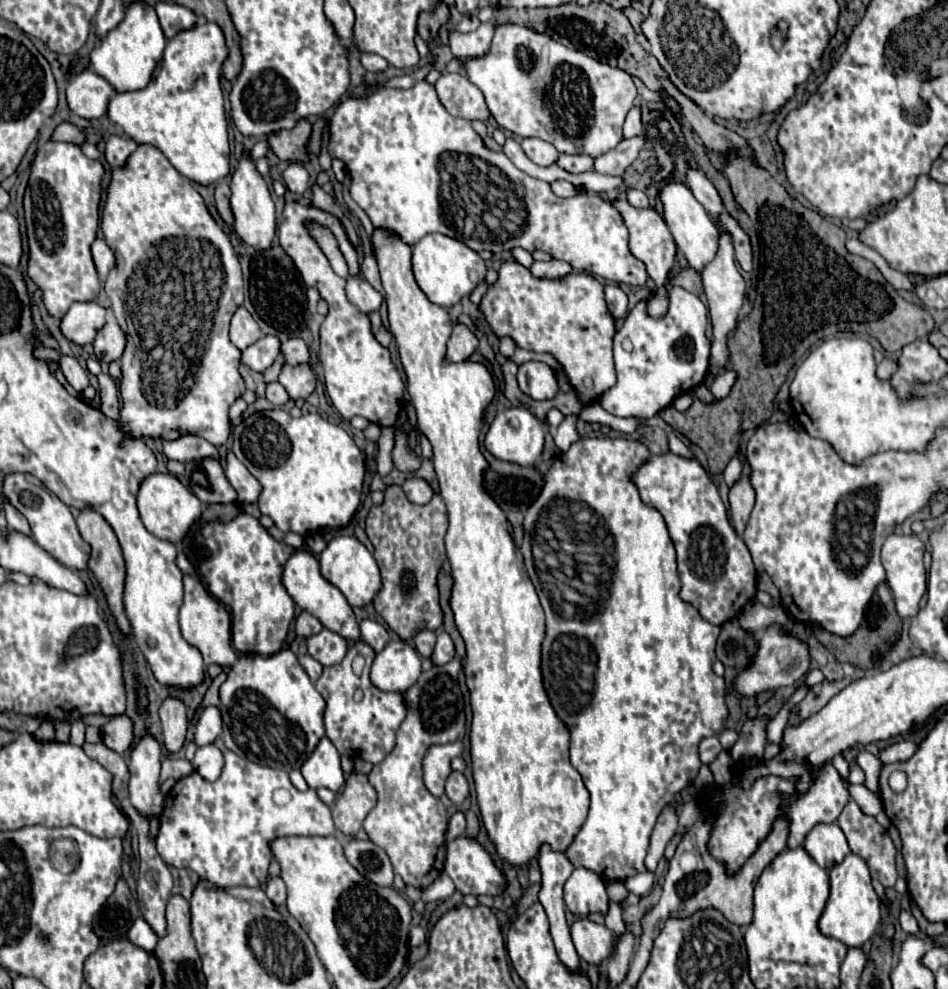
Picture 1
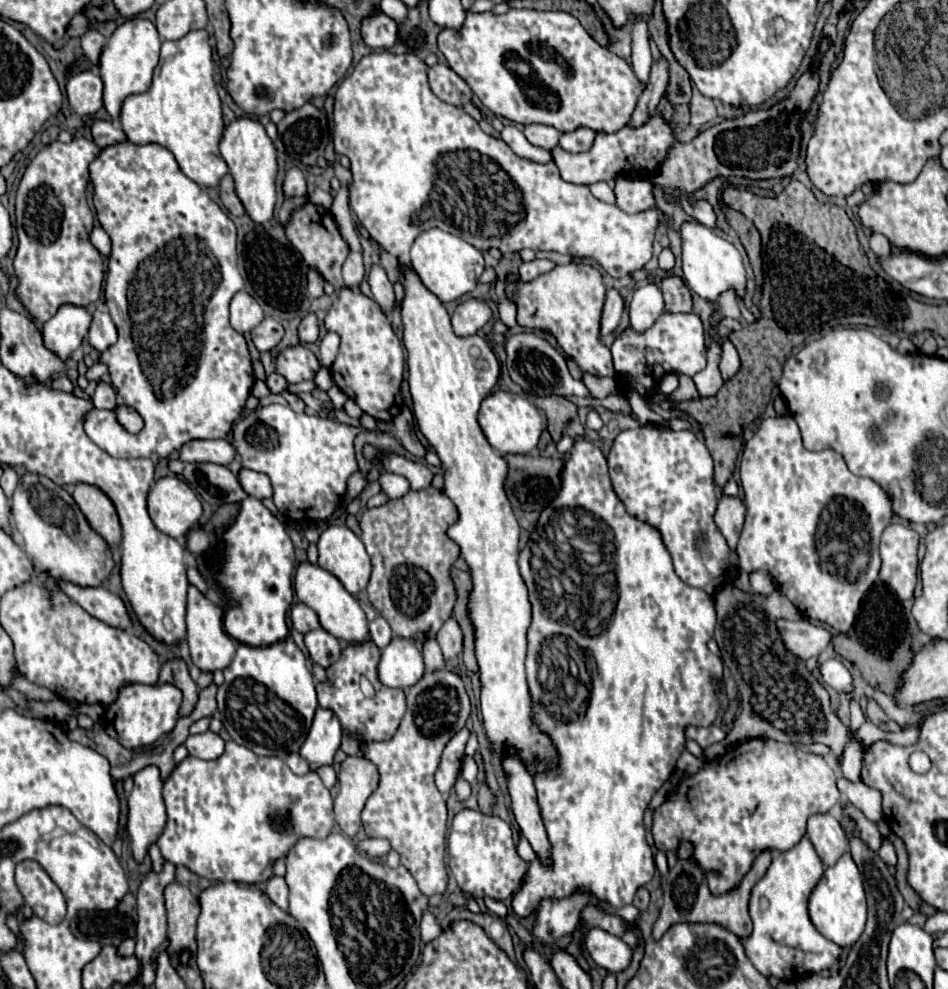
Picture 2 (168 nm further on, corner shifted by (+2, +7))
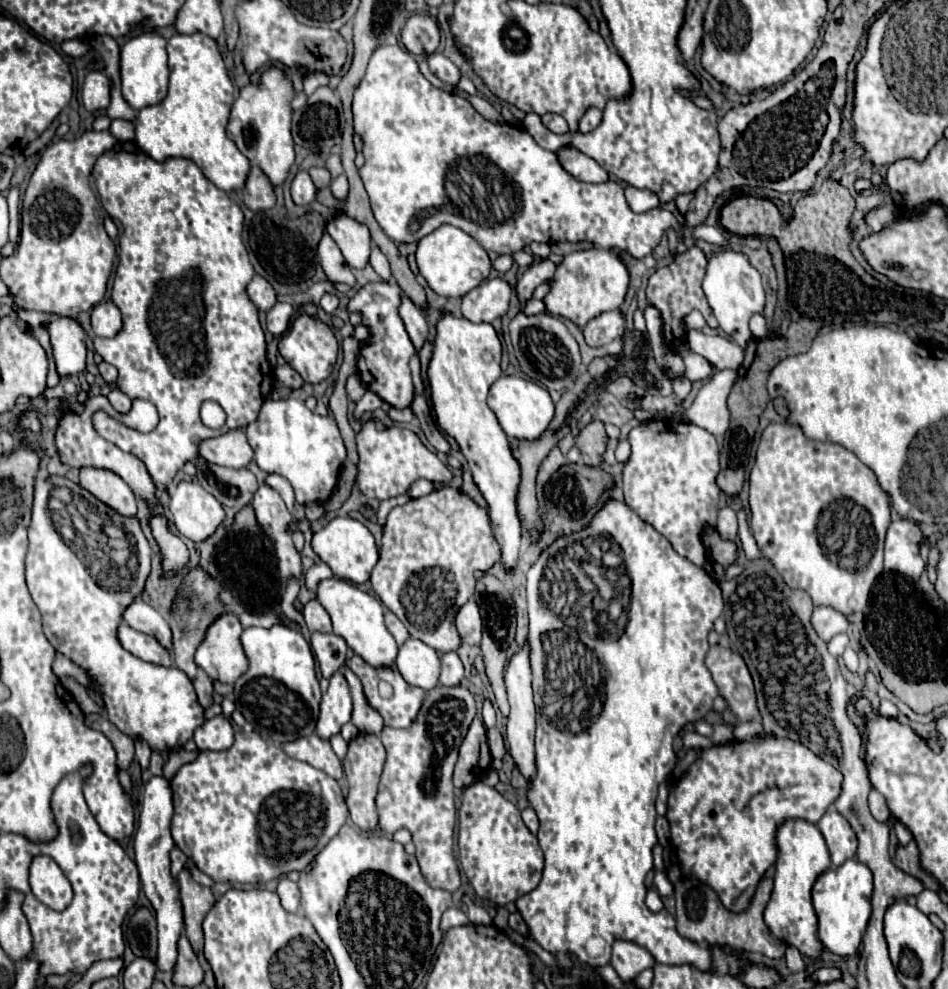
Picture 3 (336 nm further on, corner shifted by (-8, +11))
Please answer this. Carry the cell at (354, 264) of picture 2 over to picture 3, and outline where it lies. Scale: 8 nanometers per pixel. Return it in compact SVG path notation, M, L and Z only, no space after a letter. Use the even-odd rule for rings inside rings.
M334 216L328 220L326 232L342 250L350 268L362 270L370 258L370 232L366 226L350 220L348 216Z

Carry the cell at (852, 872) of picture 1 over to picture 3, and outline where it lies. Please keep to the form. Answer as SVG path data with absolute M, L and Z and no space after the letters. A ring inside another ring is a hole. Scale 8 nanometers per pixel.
M856 858L846 860L842 866L828 868L812 888L812 902L818 914L818 936L824 946L838 956L852 956L858 952L870 920L872 876L870 870Z

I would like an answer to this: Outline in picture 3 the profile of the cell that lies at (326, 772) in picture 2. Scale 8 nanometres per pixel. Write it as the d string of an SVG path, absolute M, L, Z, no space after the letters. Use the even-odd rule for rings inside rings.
M310 734L306 738L298 738L294 742L282 744L282 748L288 756L292 756L296 760L302 760L302 762L308 762L310 766L326 772L334 780L340 780L344 776L342 762L334 754L330 742L320 740L316 734Z

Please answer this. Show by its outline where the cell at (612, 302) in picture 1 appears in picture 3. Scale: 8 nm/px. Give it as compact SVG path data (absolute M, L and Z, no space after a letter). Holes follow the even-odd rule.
M620 310L604 312L596 318L596 332L590 332L590 322L584 326L584 338L590 346L606 346L614 338L624 336L624 314Z

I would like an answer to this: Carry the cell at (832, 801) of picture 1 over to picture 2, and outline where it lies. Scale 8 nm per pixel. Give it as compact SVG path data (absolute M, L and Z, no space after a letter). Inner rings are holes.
M766 738L746 740L730 748L720 760L708 762L696 774L684 778L676 792L654 810L652 834L656 848L662 852L676 852L682 842L692 842L692 860L706 874L710 892L716 896L726 894L742 882L760 852L784 852L800 842L806 834L806 820L812 814L826 814L840 800L836 780L836 770L818 754Z

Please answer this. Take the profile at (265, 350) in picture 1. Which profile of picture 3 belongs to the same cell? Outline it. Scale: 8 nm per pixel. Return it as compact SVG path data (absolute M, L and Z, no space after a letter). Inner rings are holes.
M276 302L276 306L268 312L266 316L266 322L268 322L268 332L272 336L282 336L288 326L290 326L290 318L292 318L294 310L290 304L284 304L284 302Z

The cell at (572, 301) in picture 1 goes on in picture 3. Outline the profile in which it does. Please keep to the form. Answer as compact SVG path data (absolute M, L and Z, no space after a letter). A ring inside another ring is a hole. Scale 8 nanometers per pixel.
M582 250L564 256L558 264L554 278L550 280L550 292L544 296L546 312L552 316L564 316L576 326L584 328L594 316L616 310L622 306L628 290L628 270L620 258L610 250Z

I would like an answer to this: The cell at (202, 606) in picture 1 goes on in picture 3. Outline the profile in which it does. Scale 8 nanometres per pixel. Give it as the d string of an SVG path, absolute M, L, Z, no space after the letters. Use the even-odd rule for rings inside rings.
M224 612L210 624L202 644L196 650L196 664L220 682L236 682L248 668L248 658L240 644L242 626L238 618Z

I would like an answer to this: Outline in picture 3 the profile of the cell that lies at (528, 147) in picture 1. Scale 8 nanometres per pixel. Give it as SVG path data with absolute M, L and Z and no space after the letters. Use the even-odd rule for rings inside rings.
M544 114L542 116L542 124L552 130L554 134L566 134L570 128L566 124L566 120L560 116L560 114Z

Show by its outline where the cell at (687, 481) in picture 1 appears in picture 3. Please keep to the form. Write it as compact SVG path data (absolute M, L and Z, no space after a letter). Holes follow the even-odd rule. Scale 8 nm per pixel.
M646 420L630 430L628 442L632 448L632 454L628 462L624 464L622 472L622 492L624 502L648 524L652 524L670 544L672 548L688 558L698 568L704 568L704 564L710 560L708 550L702 542L702 530L704 528L716 528L718 518L718 500L720 500L720 488L716 484L716 476L720 472L720 450L716 438L686 422L676 420Z

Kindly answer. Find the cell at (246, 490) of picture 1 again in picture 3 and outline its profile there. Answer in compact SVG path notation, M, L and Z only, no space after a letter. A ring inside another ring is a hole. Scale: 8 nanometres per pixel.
M268 474L264 482L266 482L268 486L272 486L272 488L282 496L282 500L284 500L286 506L288 506L288 510L292 512L292 510L294 510L294 492L292 492L290 482L288 482L284 476L280 476L280 474Z

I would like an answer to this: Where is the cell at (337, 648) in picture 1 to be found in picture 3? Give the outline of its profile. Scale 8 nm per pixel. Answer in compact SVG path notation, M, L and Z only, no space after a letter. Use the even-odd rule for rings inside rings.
M312 632L310 644L312 644L314 656L320 664L320 670L322 670L324 678L330 678L334 672L338 672L344 666L348 646L346 646L346 640L342 636Z

